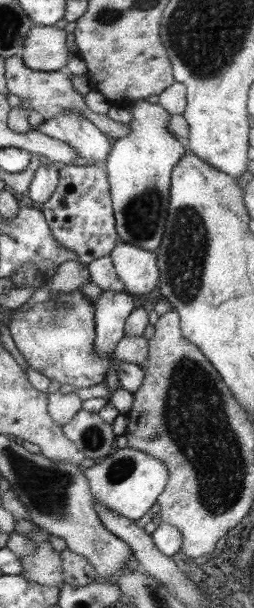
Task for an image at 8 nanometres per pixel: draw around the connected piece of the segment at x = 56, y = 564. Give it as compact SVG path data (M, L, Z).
M41 527L26 534L34 542L34 554L20 558L23 571L20 574L25 580L41 586L56 586L61 589L64 585L62 558L49 543L50 534Z

